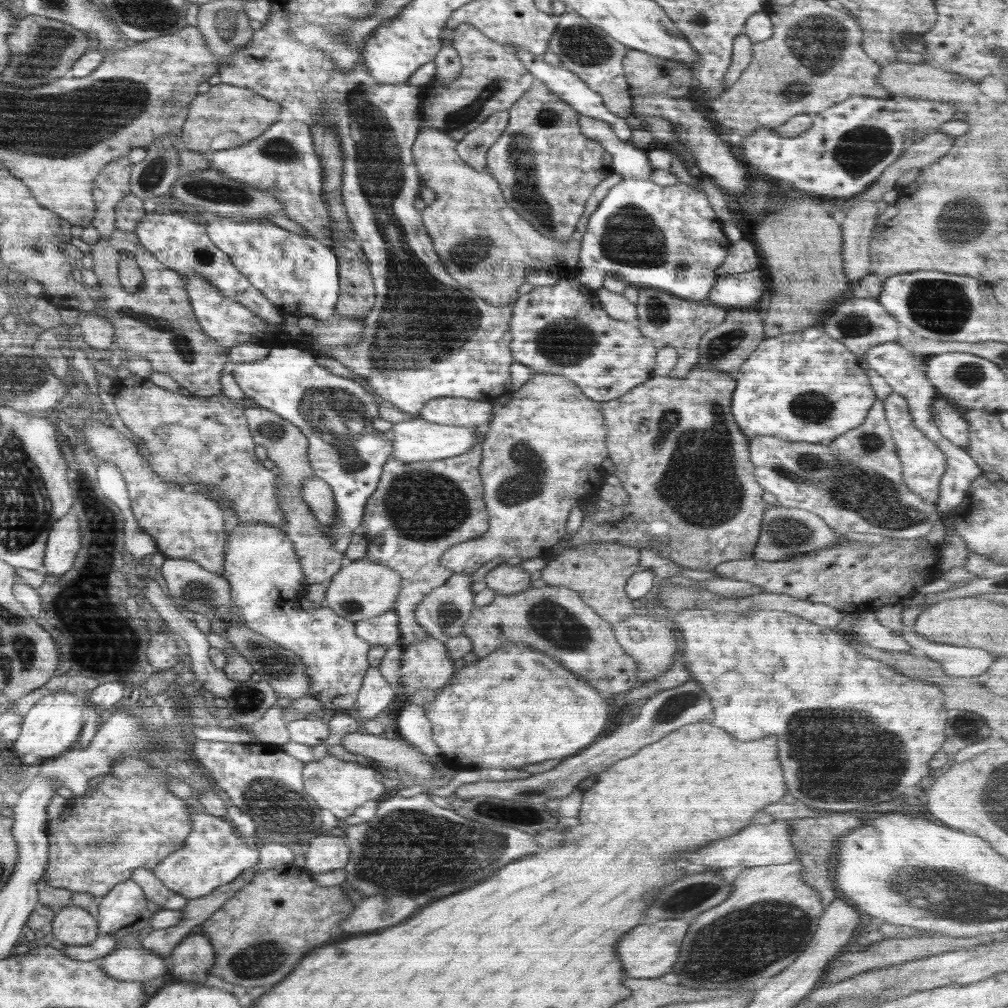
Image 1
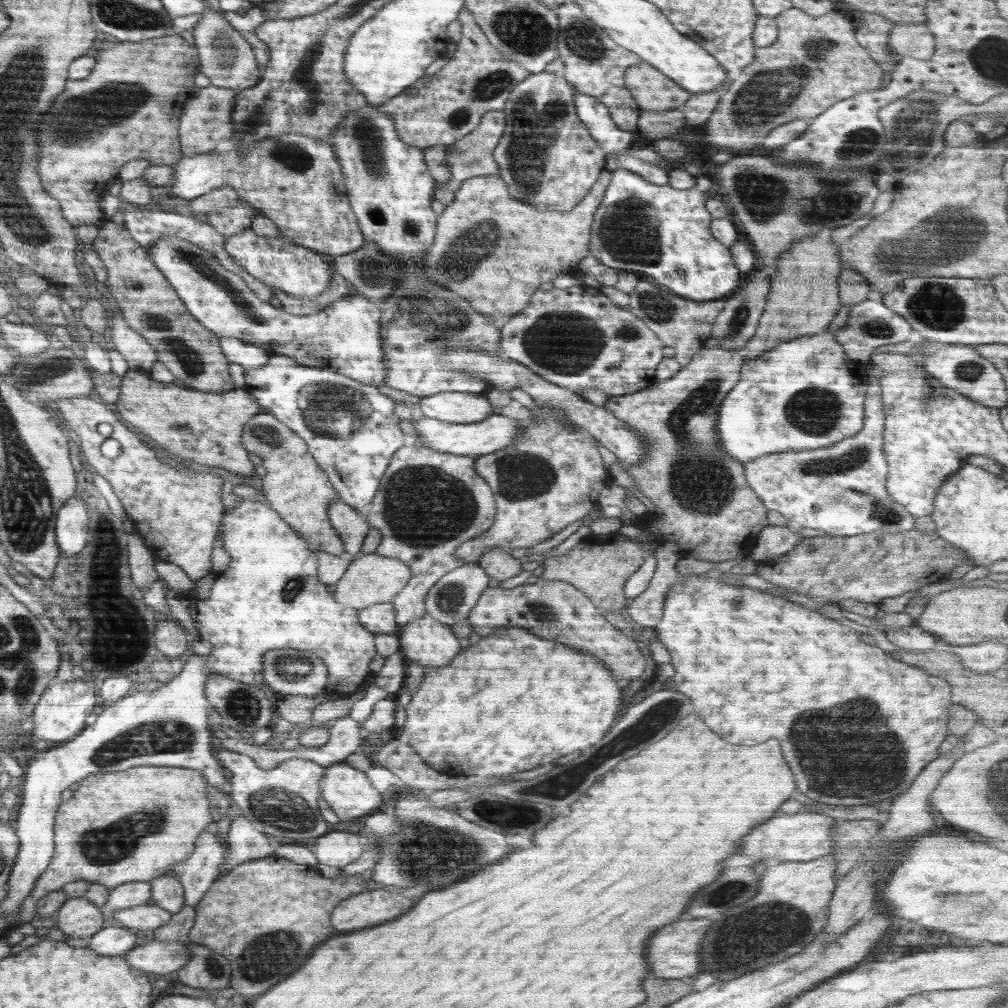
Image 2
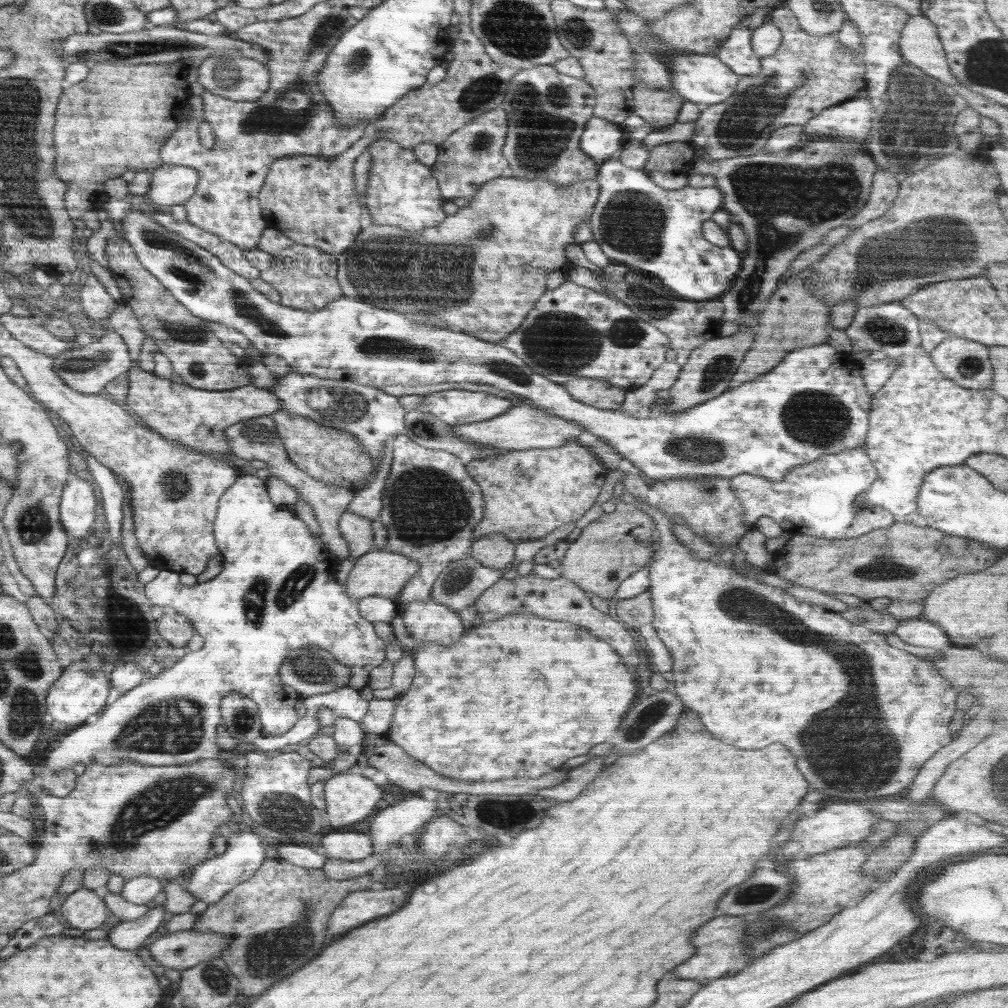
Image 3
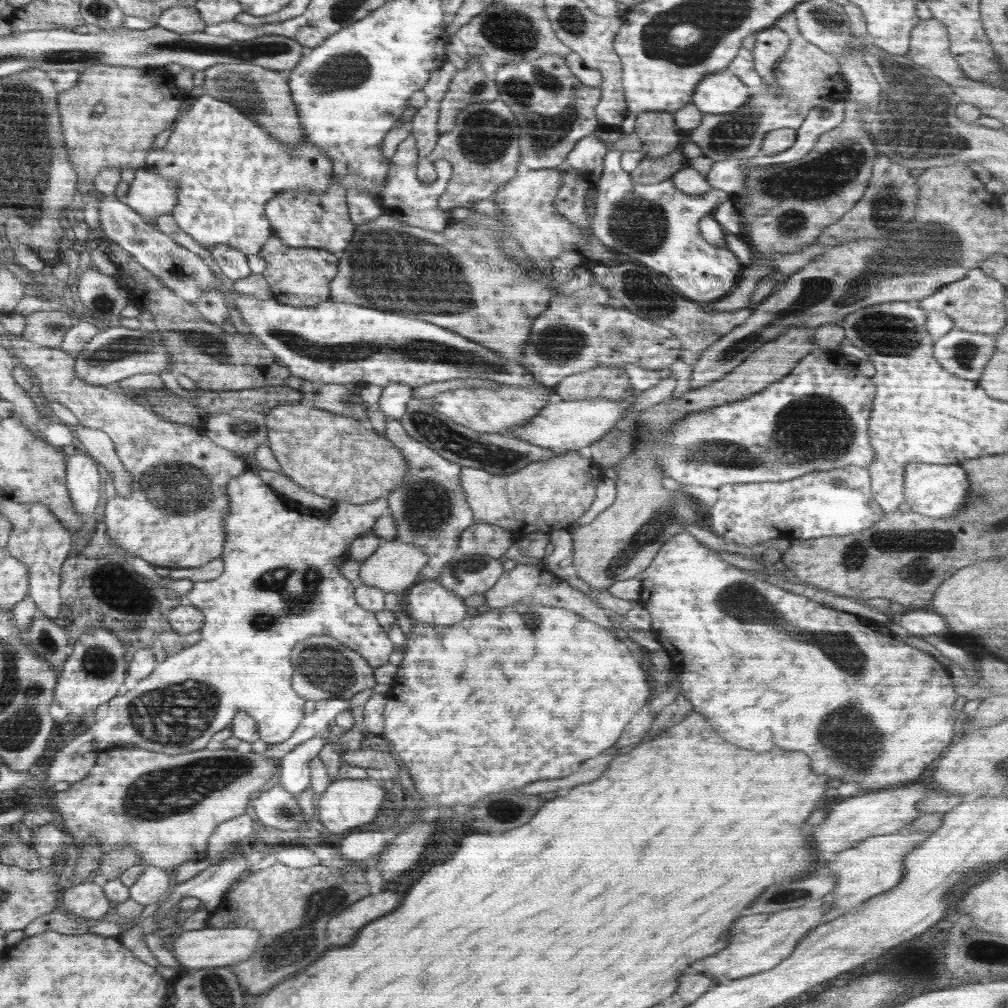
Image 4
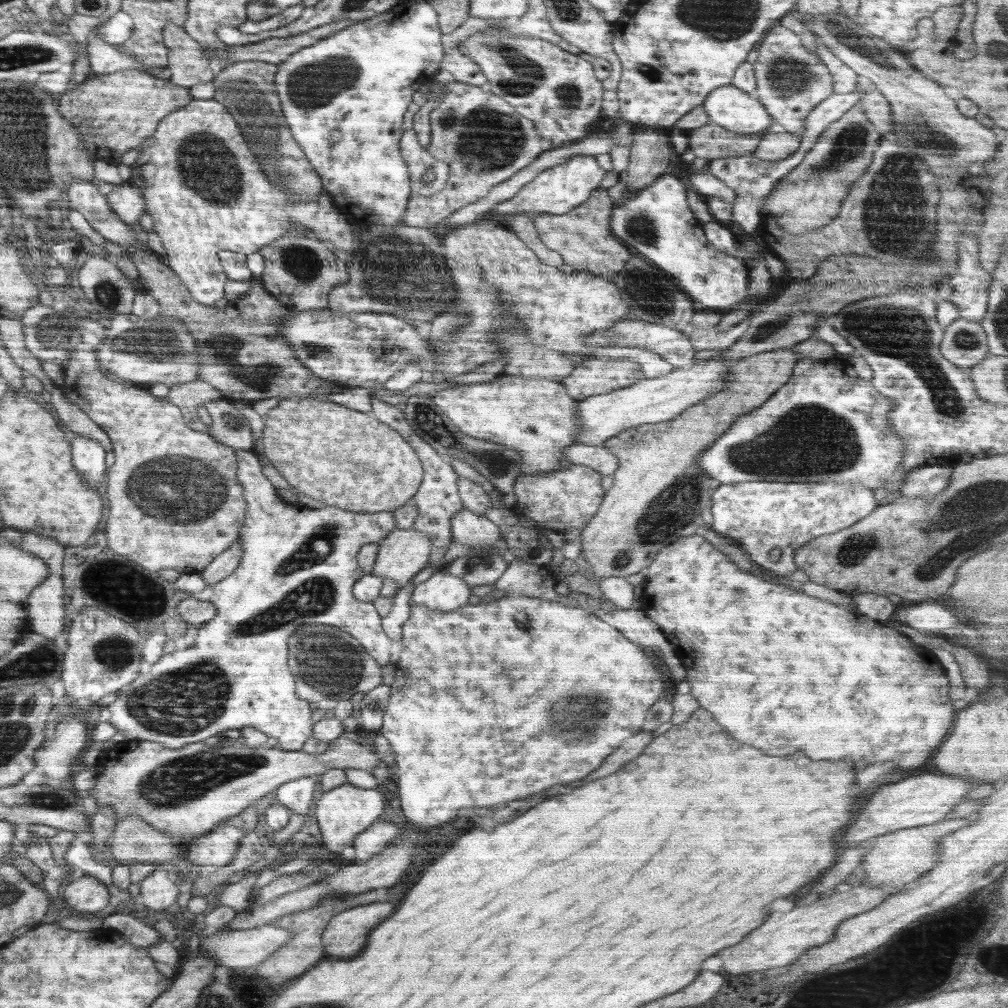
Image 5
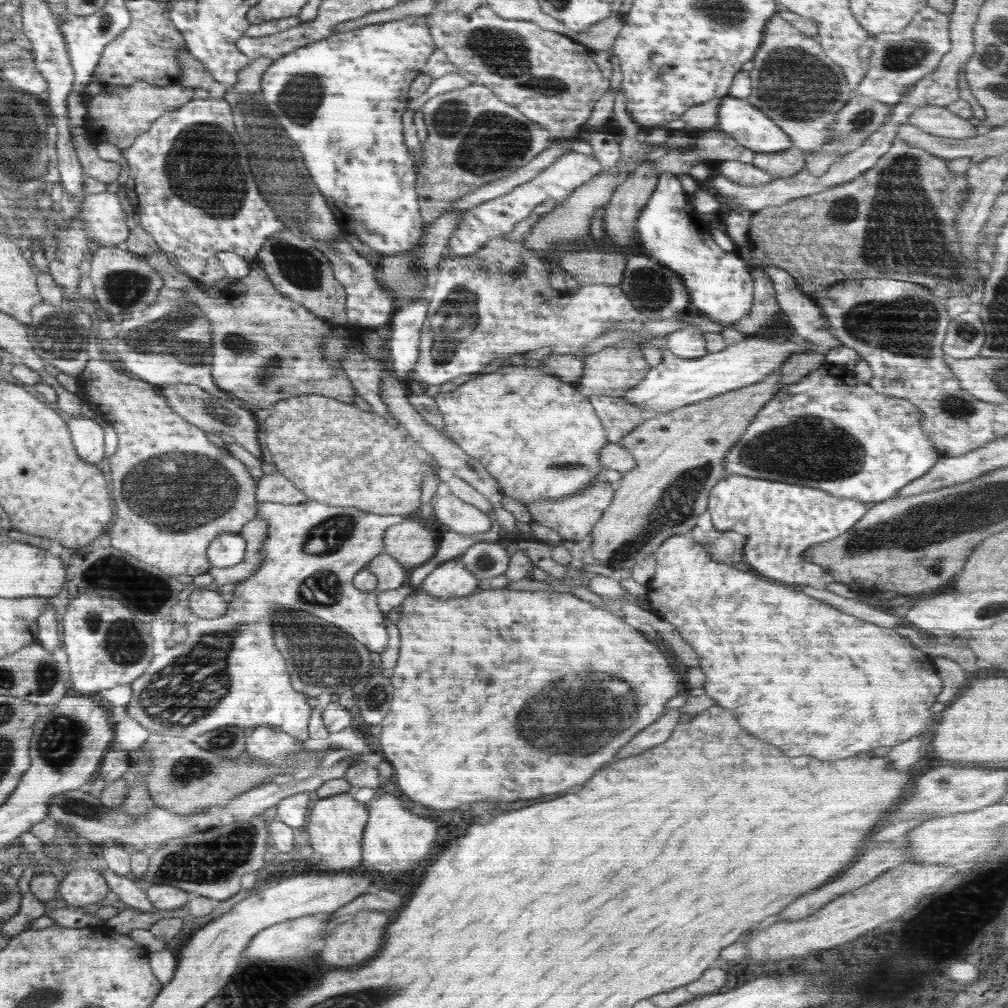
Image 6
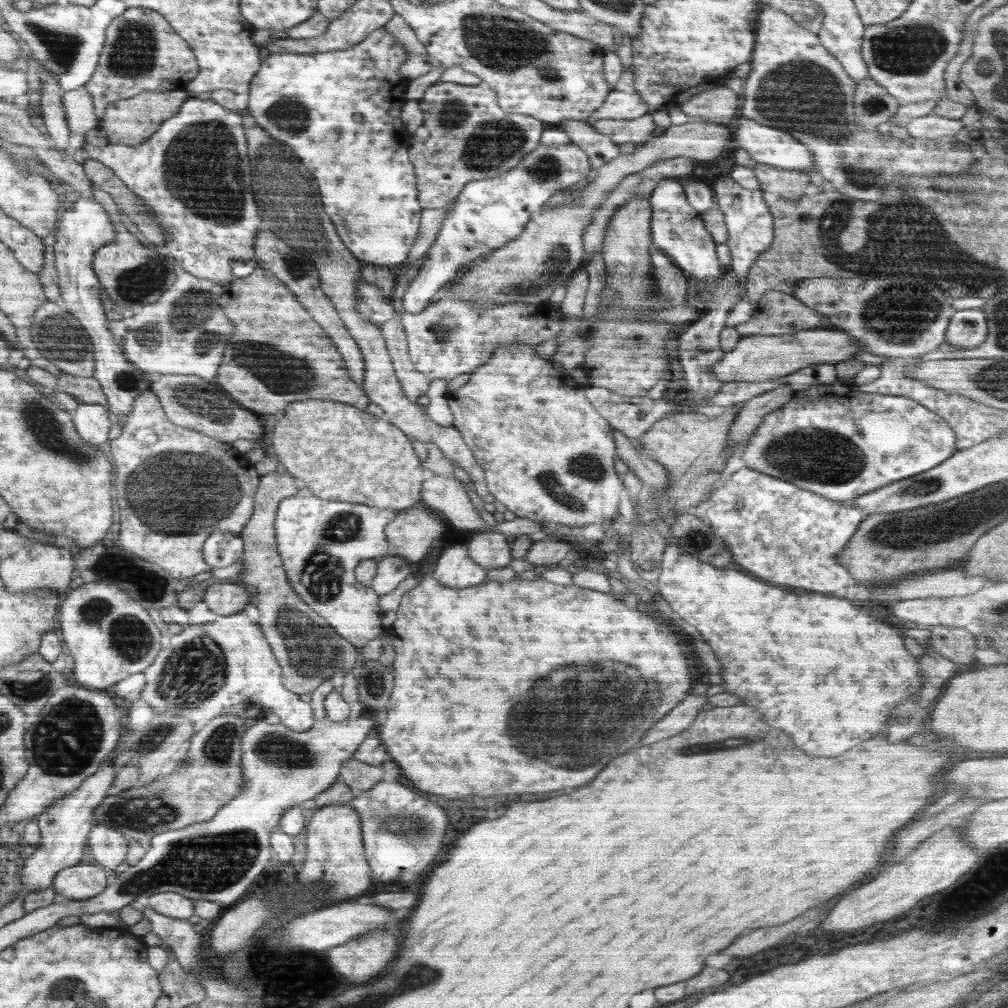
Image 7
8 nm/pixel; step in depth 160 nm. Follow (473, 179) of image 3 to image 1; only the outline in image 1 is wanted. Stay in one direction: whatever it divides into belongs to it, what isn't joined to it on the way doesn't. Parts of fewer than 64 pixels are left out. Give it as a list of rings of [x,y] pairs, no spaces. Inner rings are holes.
[[[496,112],[474,130],[465,134],[464,138],[459,140],[455,146],[459,157],[476,171],[486,171],[489,148],[505,131],[508,120],[508,112]]]

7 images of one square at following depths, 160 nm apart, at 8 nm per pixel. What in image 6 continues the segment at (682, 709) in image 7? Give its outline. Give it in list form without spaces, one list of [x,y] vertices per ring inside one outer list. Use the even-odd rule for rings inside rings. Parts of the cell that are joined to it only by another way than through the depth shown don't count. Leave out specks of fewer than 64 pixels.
[[[679,708],[664,711],[660,719],[644,728],[644,731],[635,734],[629,744],[625,744],[620,748],[614,755],[614,760],[636,756],[662,744],[670,736],[670,733],[675,730],[675,727],[679,725],[681,715]]]

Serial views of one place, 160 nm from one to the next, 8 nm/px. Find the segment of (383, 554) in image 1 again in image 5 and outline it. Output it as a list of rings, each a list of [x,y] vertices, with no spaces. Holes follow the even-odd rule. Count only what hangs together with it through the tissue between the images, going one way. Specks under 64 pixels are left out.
[[[371,396],[372,415],[380,422],[387,424],[394,431],[398,432],[404,440],[411,445],[414,453],[419,457],[423,466],[423,479],[420,483],[417,493],[411,498],[411,502],[416,505],[418,515],[411,526],[418,532],[423,532],[433,544],[434,548],[430,553],[428,566],[437,566],[443,561],[444,554],[448,550],[450,539],[453,537],[451,533],[451,520],[463,509],[463,502],[459,497],[457,487],[458,476],[453,466],[447,459],[436,453],[429,444],[426,444],[413,430],[408,421],[405,419],[402,407],[391,405],[376,397]]]

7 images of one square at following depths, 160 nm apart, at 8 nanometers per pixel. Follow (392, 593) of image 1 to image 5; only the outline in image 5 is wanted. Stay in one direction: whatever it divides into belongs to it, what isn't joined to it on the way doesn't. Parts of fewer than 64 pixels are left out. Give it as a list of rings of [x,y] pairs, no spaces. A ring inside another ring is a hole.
[[[394,528],[379,543],[377,557],[370,574],[382,579],[391,578],[400,587],[411,582],[428,566],[434,546],[423,533]]]

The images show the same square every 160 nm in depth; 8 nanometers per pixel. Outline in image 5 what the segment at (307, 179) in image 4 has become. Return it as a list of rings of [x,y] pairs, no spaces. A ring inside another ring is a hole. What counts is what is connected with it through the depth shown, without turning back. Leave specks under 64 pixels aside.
[[[213,98],[208,99],[192,99],[186,106],[179,108],[176,112],[172,112],[170,116],[166,116],[164,120],[160,121],[158,124],[158,130],[156,130],[156,136],[152,136],[152,140],[145,140],[140,146],[142,148],[142,153],[138,160],[131,164],[131,176],[129,185],[136,186],[140,190],[140,194],[144,196],[146,200],[146,214],[152,217],[154,222],[154,229],[160,238],[160,241],[166,249],[166,263],[169,267],[178,275],[178,278],[182,281],[184,286],[187,286],[189,293],[192,298],[204,304],[206,306],[214,306],[220,298],[224,296],[224,283],[226,282],[226,276],[224,269],[222,268],[219,257],[217,256],[221,251],[231,251],[236,253],[242,253],[246,256],[258,253],[260,248],[271,244],[274,240],[281,238],[287,234],[287,230],[290,227],[308,227],[314,234],[314,239],[319,240],[322,244],[325,244],[330,250],[340,250],[346,254],[346,260],[352,259],[352,252],[358,248],[357,240],[355,237],[355,231],[351,229],[348,222],[344,218],[344,214],[340,214],[334,204],[332,204],[332,196],[326,191],[320,192],[316,196],[314,202],[302,202],[302,204],[290,204],[286,200],[286,192],[282,186],[274,186],[268,182],[262,166],[258,164],[258,158],[254,156],[254,153],[250,150],[249,146],[246,144],[245,138],[234,120],[234,117],[228,112],[228,109],[220,104],[217,100]]]

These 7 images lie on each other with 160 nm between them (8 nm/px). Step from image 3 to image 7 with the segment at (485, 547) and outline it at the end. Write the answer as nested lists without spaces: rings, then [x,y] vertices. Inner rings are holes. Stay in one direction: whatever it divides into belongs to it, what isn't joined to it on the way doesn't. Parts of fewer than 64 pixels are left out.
[[[428,474],[421,486],[421,500],[443,516],[444,521],[459,530],[478,532],[494,530],[486,525],[470,502],[463,484],[452,477]]]

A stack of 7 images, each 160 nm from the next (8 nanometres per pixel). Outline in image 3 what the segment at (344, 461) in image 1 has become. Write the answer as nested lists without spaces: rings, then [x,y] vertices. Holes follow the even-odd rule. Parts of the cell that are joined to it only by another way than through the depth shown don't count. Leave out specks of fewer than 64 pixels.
[[[291,371],[285,375],[277,375],[277,382],[267,388],[281,402],[280,410],[305,416],[327,426],[338,428],[346,432],[352,432],[355,439],[363,444],[364,451],[370,452],[372,460],[378,460],[375,464],[376,473],[372,473],[365,487],[369,486],[378,473],[380,457],[385,444],[391,443],[397,434],[405,432],[404,417],[406,410],[402,408],[399,400],[392,394],[387,394],[382,389],[357,383],[351,379],[329,379],[314,375],[300,374]]]

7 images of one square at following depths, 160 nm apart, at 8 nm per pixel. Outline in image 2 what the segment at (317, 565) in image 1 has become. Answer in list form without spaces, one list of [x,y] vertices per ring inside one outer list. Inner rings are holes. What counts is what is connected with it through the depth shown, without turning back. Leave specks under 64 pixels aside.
[[[268,411],[255,414],[244,425],[241,437],[245,449],[259,456],[267,470],[262,483],[267,505],[298,533],[299,538],[306,541],[307,548],[314,553],[340,556],[345,551],[344,545],[328,520],[327,506],[342,500],[309,453],[304,439]]]

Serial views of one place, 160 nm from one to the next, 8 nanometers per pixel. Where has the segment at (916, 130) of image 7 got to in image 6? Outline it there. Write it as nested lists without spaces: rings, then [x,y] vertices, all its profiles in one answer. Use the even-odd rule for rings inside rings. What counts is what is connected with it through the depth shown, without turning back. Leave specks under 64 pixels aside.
[[[924,105],[908,117],[908,123],[934,136],[964,141],[977,135],[976,127],[968,120],[950,112],[946,107]]]

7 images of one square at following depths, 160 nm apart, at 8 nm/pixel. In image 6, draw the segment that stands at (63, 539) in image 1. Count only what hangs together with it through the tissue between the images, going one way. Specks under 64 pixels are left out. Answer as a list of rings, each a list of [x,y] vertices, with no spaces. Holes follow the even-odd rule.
[[[85,416],[68,418],[68,428],[72,433],[75,451],[90,464],[106,461],[104,456],[104,429]]]

